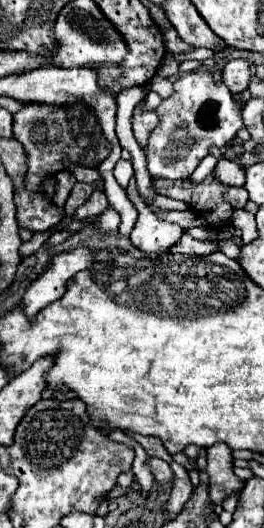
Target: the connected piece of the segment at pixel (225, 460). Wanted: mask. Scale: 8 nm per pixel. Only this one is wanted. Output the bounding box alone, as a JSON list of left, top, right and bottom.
[208,442,244,504]

